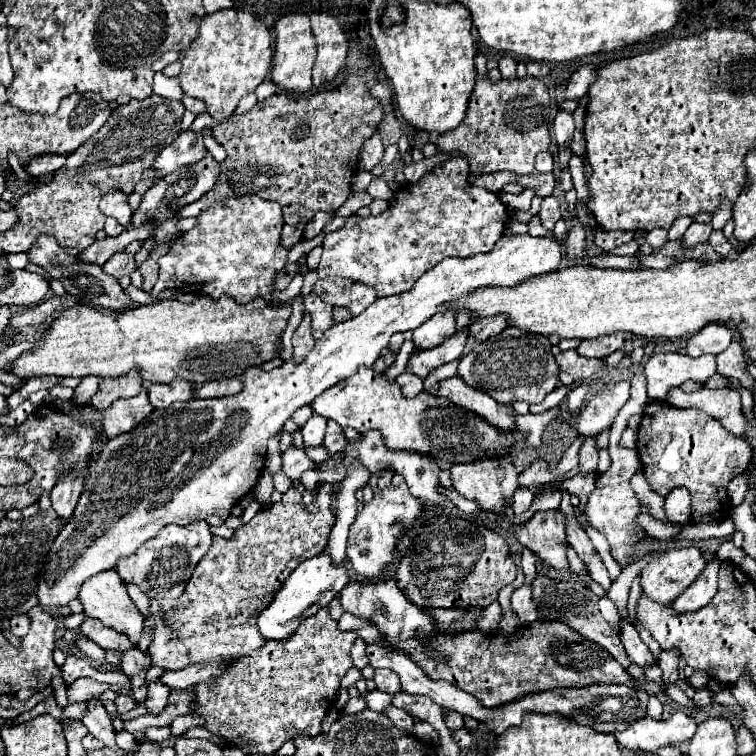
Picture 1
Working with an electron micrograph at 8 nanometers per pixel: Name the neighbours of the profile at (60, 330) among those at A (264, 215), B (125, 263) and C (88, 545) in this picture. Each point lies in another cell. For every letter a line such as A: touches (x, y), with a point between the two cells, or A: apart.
A: touches (235, 300)
B: apart
C: touches (249, 368)

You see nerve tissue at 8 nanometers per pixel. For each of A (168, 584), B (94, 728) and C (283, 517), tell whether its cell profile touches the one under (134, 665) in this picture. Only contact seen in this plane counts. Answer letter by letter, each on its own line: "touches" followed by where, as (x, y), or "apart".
A: apart
B: apart
C: touches (150, 657)

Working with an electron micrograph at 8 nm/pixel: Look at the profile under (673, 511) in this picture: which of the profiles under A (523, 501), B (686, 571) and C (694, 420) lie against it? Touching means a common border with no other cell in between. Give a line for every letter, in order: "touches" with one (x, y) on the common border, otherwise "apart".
A: apart
B: apart
C: touches (690, 496)

